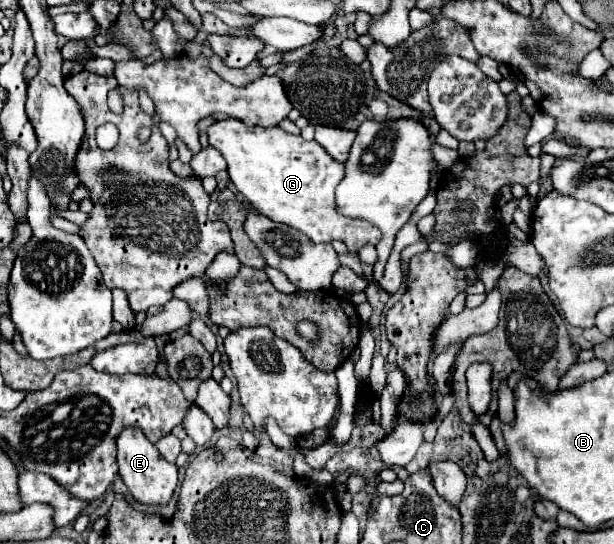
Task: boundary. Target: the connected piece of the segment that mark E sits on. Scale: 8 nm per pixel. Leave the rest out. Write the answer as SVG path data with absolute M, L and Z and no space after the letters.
M125 427L117 437L117 463L119 475L129 487L131 495L145 505L167 503L177 487L177 465L169 463L161 457L157 447L145 437L145 433L137 427Z

